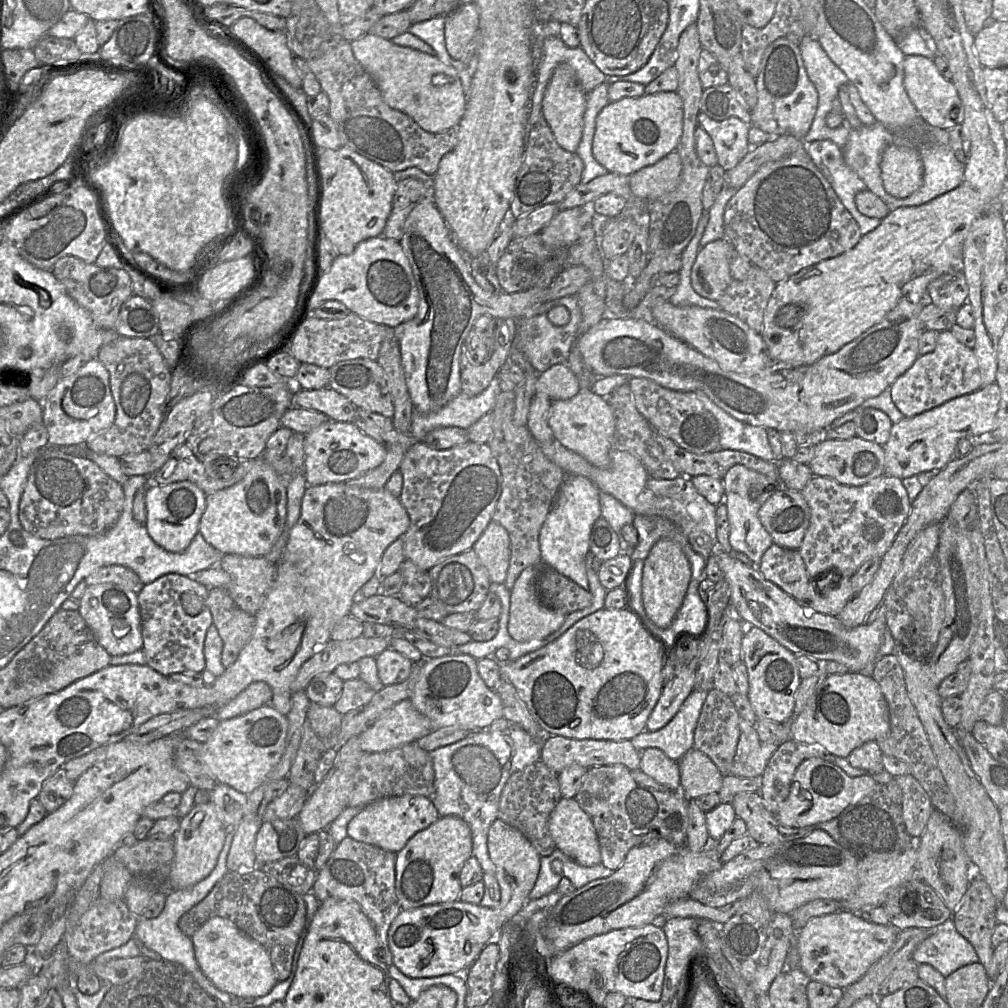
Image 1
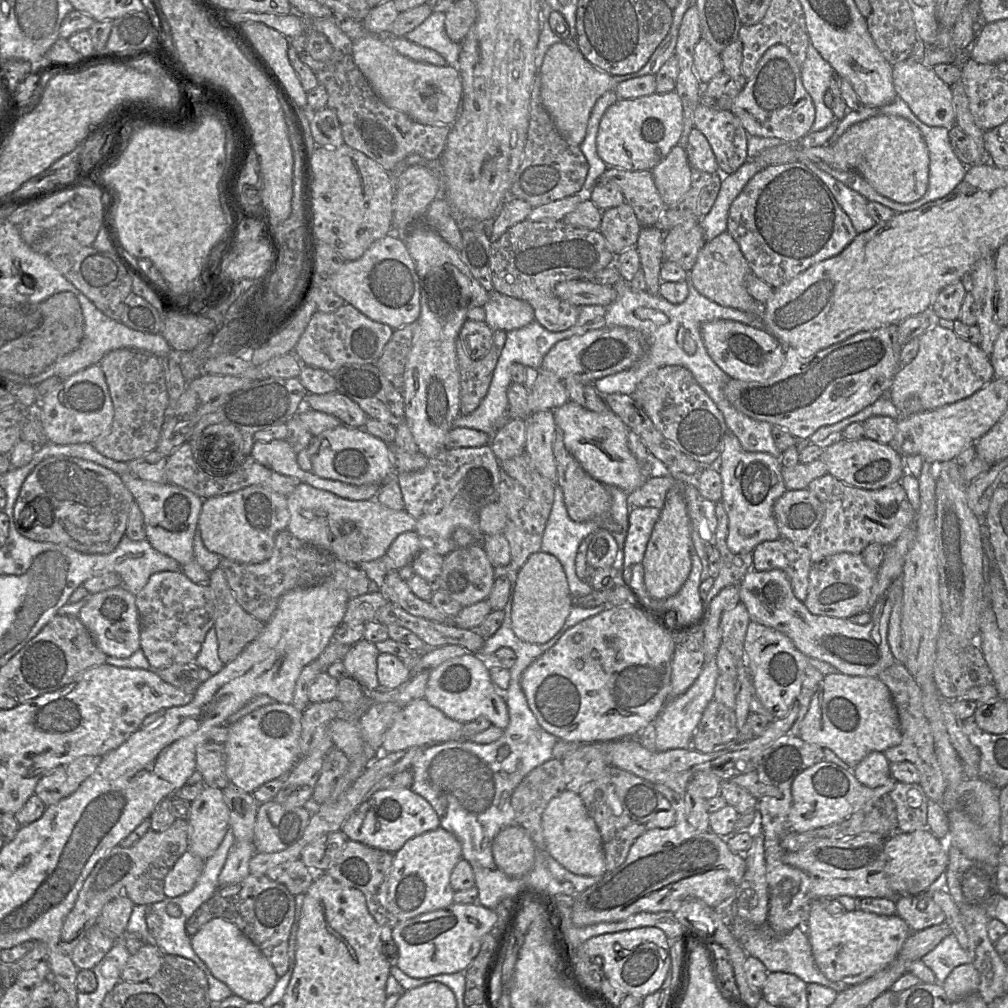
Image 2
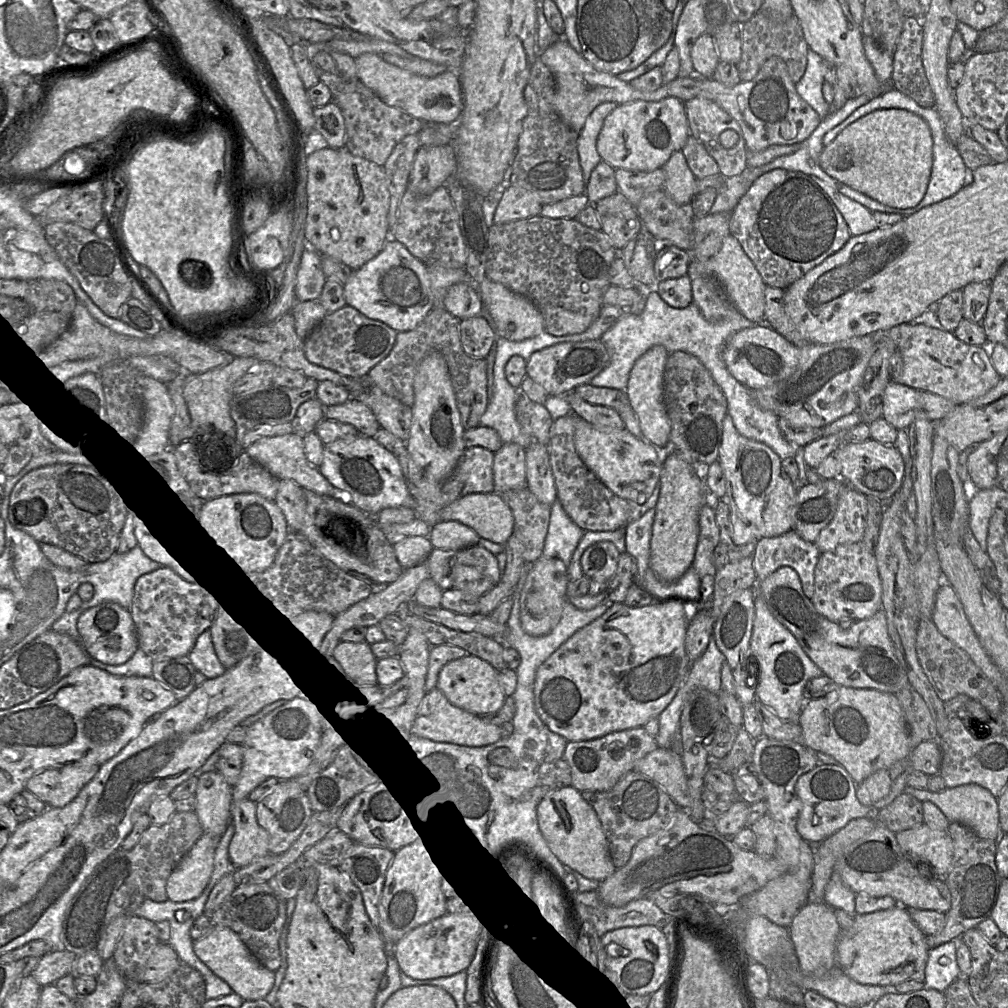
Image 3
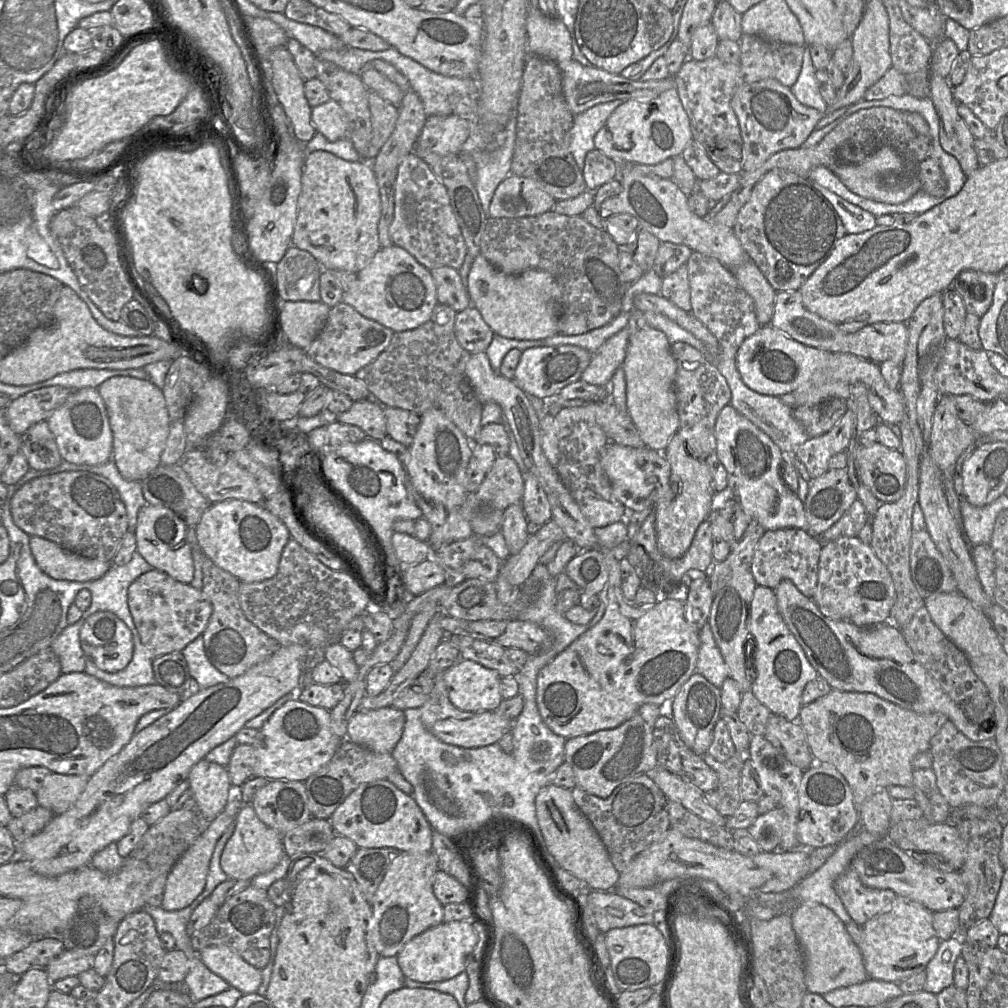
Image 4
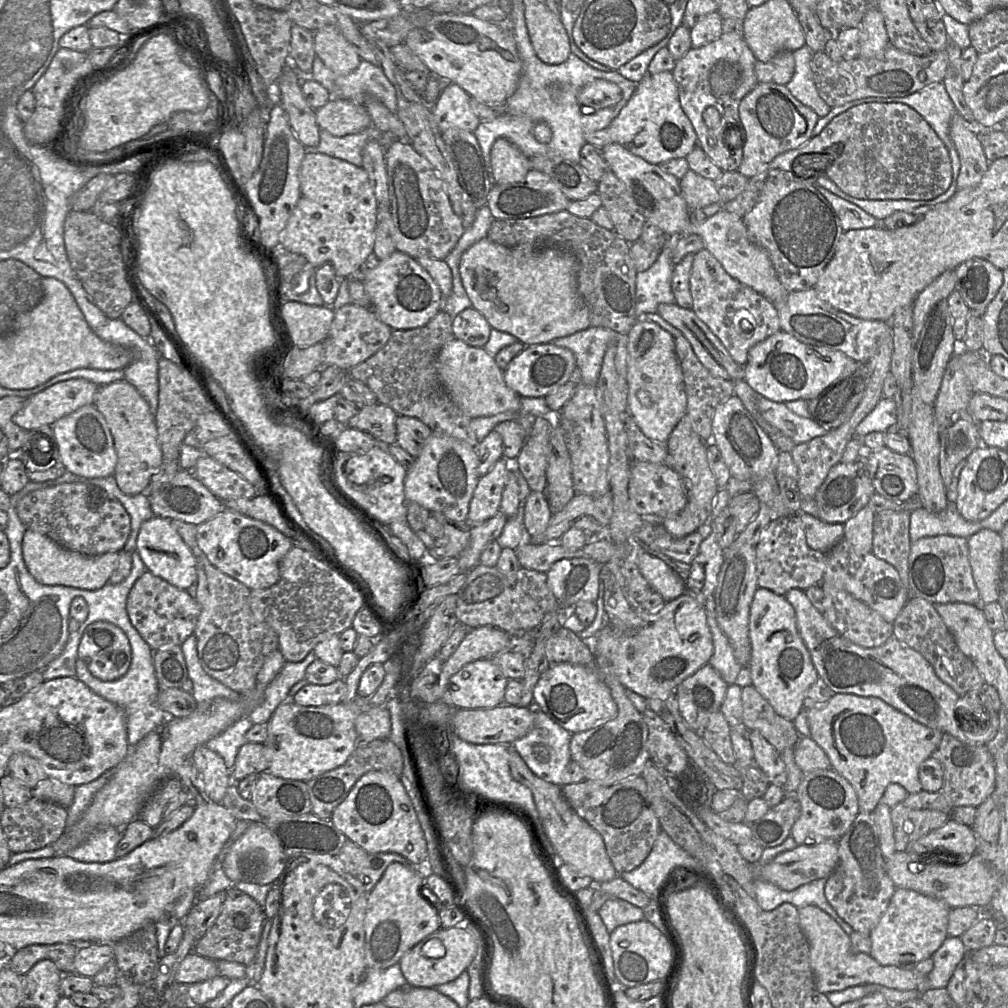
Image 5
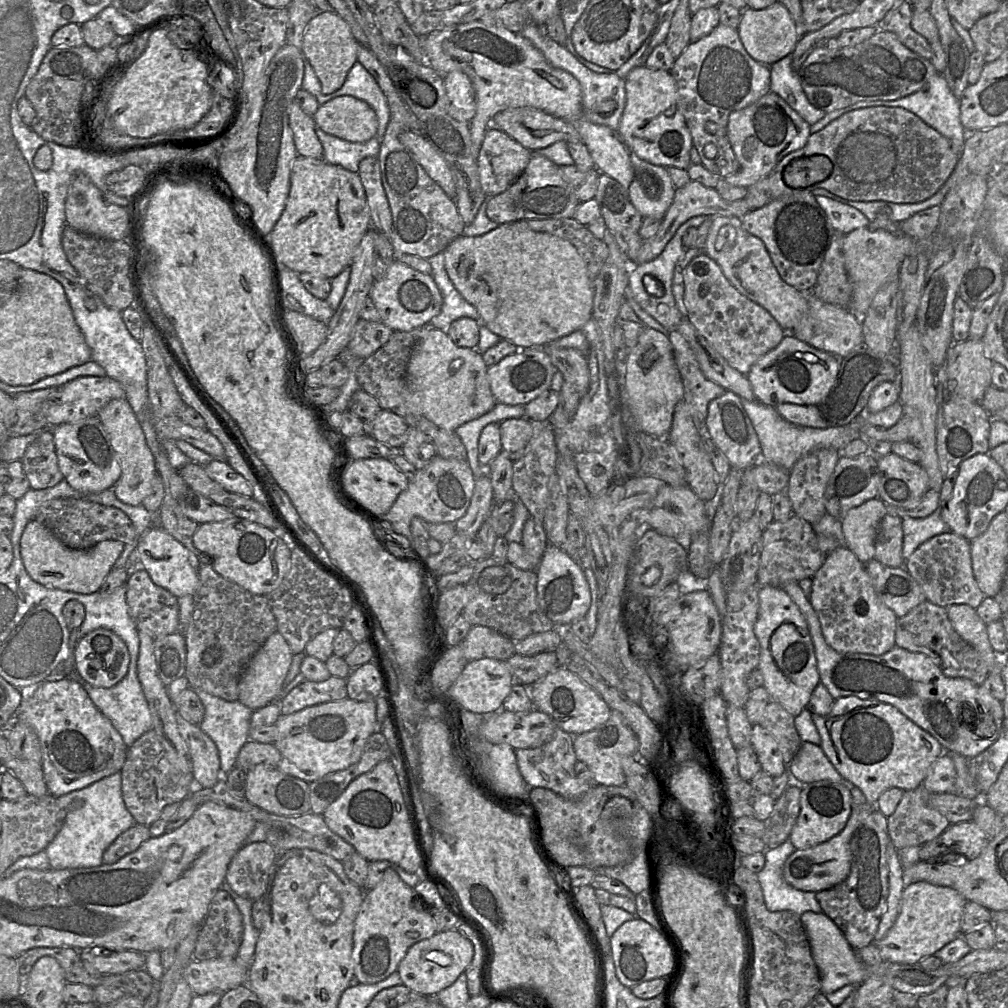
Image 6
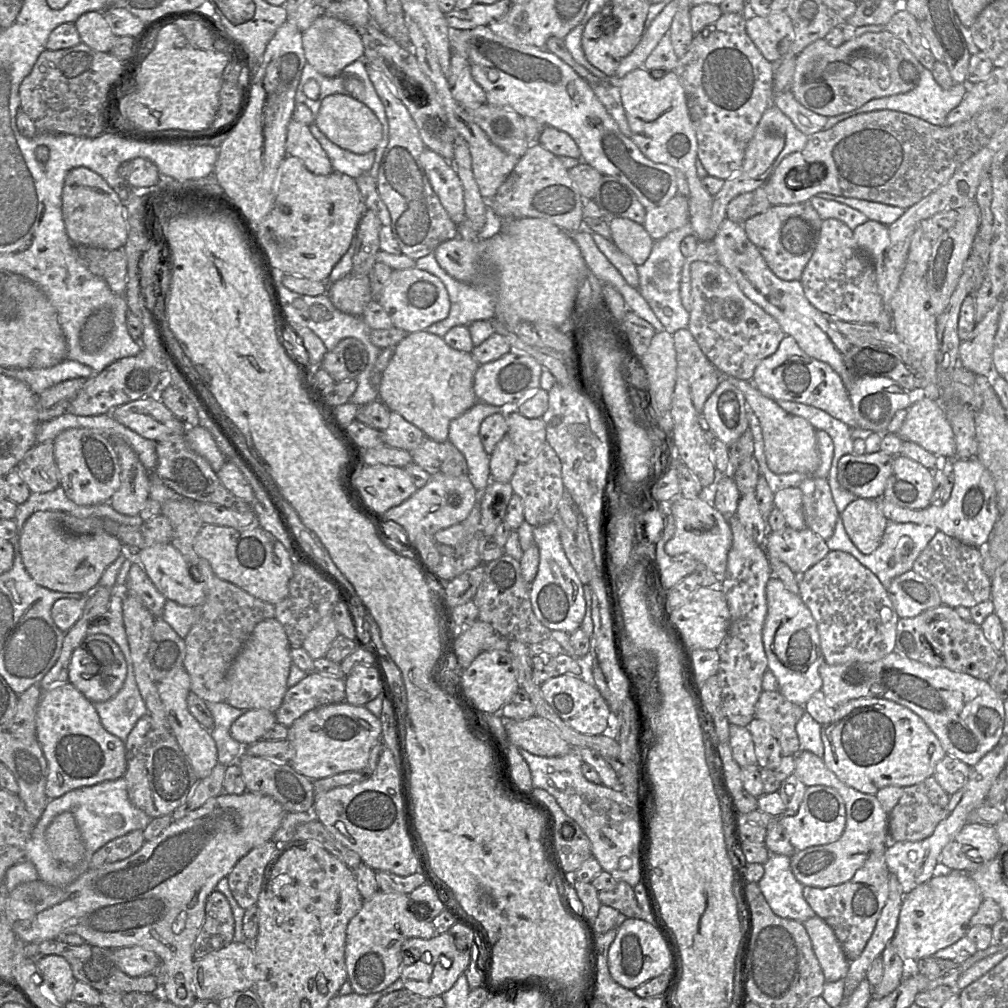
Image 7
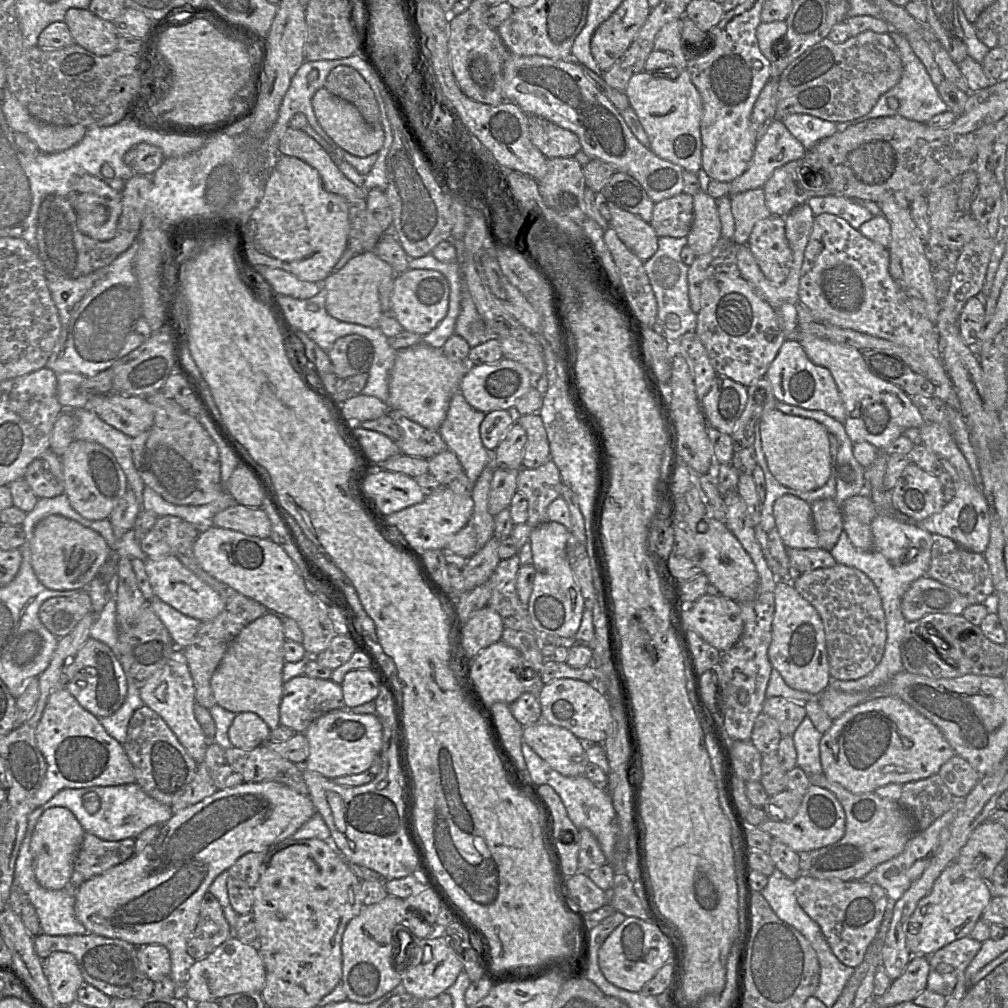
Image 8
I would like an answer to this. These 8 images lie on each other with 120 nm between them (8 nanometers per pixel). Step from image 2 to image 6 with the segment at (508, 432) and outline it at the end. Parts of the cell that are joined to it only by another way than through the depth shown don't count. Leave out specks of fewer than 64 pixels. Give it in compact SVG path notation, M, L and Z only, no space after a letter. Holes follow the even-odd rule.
M489 475L475 480L473 494L465 514L455 522L456 533L477 535L494 504L493 487Z

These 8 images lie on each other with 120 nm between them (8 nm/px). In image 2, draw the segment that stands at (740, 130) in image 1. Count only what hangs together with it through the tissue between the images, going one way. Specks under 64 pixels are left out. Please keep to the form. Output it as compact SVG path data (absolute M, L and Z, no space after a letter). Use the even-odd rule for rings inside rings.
M699 104L694 111L693 125L709 142L722 175L734 173L748 160L748 134L731 111Z

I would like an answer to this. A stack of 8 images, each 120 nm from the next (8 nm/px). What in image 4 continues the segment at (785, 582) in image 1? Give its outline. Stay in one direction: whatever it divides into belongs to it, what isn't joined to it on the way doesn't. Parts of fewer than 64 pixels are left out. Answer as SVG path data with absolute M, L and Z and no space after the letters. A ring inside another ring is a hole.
M798 528L767 530L756 545L751 563L751 573L756 585L775 589L784 580L791 580L807 598L814 595L818 581L818 562L823 543Z

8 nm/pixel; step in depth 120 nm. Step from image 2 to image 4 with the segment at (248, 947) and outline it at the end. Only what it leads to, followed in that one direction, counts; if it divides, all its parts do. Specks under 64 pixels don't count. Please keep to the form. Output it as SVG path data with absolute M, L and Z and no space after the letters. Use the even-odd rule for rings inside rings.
M227 946L207 947L199 952L202 962L231 987L240 990L243 995L256 993L261 982L261 970L246 962L239 954Z

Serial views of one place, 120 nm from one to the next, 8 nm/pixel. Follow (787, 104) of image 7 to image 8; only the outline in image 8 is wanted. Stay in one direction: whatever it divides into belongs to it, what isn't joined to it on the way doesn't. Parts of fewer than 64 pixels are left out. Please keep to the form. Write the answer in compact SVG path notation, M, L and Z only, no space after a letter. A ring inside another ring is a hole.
M793 113L787 115L782 121L807 151L822 139L838 131L835 122L823 120L810 114Z

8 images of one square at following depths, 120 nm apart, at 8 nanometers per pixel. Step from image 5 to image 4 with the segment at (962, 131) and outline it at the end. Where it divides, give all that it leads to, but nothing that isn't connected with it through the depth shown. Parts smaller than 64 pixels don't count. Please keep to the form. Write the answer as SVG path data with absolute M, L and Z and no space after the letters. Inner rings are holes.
M930 74L930 98L939 117L939 139L942 148L953 155L966 176L978 167L974 147L975 137L958 112L958 103L953 96L953 86L948 78Z

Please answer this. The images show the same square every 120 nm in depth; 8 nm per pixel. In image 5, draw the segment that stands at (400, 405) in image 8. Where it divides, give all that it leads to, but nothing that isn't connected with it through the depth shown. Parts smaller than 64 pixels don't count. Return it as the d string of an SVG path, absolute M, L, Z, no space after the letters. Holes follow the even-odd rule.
M453 338L440 349L436 371L451 401L470 419L520 411L520 396L506 385L503 371L483 348Z

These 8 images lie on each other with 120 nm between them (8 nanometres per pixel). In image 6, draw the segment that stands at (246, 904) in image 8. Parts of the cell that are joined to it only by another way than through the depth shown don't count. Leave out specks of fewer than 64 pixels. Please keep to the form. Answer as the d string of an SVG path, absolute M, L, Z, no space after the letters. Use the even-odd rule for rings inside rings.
M267 841L245 843L232 858L226 882L241 897L256 901L265 895L279 852Z

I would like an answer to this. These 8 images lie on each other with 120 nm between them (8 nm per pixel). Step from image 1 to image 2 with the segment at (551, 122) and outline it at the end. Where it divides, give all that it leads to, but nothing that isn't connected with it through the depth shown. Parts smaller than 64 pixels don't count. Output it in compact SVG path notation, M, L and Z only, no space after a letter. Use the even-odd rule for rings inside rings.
M566 43L552 45L539 70L542 104L559 134L570 144L579 146L585 138L588 120L596 101L618 83L613 77L588 62L577 47Z

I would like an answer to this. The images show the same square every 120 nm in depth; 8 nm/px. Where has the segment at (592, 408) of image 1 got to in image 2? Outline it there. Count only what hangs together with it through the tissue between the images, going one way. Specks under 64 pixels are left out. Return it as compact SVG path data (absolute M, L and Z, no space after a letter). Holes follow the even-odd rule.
M568 401L553 412L556 426L562 430L566 449L592 478L605 486L615 486L627 494L648 479L649 467L642 466L633 456L628 447L628 429L610 409L597 413Z

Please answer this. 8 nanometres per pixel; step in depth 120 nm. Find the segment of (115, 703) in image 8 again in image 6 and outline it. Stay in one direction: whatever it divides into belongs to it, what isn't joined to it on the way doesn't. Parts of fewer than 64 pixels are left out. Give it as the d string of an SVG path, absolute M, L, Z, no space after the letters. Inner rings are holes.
M98 628L79 639L74 651L75 670L90 685L110 688L127 674L130 655L124 641L111 630Z

